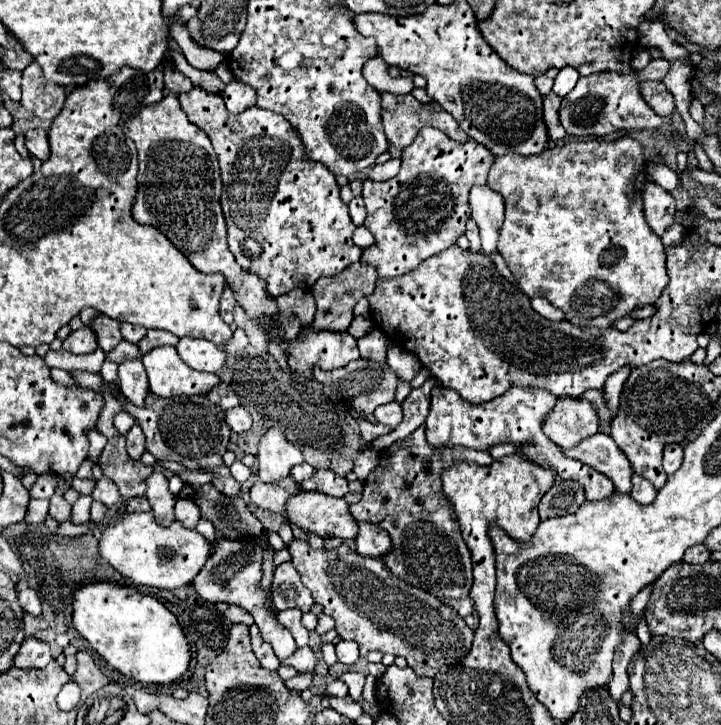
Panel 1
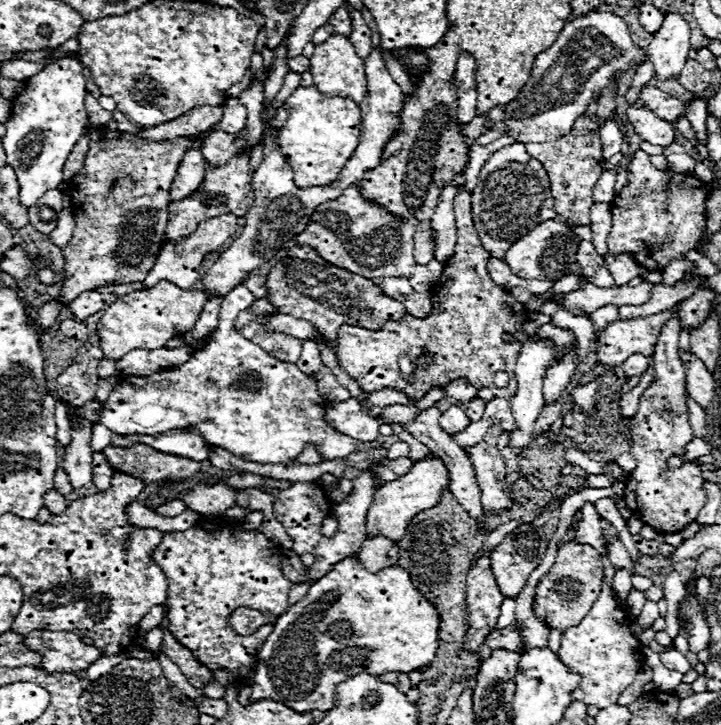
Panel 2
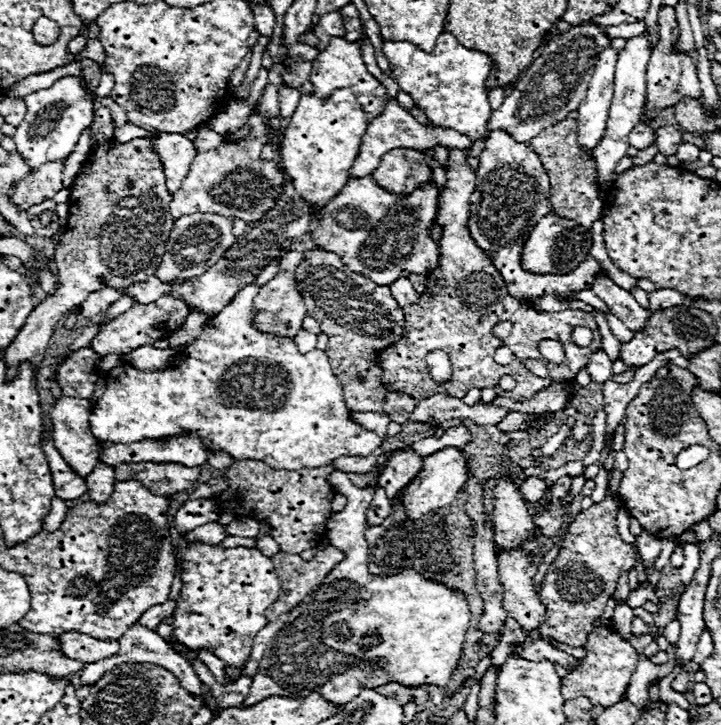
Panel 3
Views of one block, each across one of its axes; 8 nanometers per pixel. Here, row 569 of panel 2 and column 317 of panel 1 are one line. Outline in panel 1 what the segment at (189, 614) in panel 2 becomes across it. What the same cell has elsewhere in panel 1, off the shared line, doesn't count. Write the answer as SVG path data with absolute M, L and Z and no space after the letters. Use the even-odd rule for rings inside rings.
M198 86L180 94L178 100L188 120L210 136L218 154L224 182L220 202L228 226L228 248L246 272L268 282L268 292L272 296L288 294L294 288L308 290L318 278L336 276L346 266L360 260L362 248L352 242L356 224L350 220L348 206L340 200L340 186L336 178L328 168L324 168L324 164L312 162L306 156L306 148L300 142L298 132L294 132L292 124L288 124L284 116L256 106L232 116L220 94L212 94Z

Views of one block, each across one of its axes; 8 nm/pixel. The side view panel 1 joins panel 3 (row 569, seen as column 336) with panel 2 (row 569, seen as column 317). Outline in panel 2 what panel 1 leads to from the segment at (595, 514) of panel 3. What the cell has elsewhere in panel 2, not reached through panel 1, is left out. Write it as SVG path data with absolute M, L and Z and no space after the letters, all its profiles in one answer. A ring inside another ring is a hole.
M568 542L558 550L554 566L550 568L548 574L542 576L542 580L536 586L536 596L534 596L536 616L546 626L558 628L560 632L580 624L580 620L588 614L588 610L592 608L592 604L596 602L602 590L602 576L604 576L604 568L600 554L592 546Z

